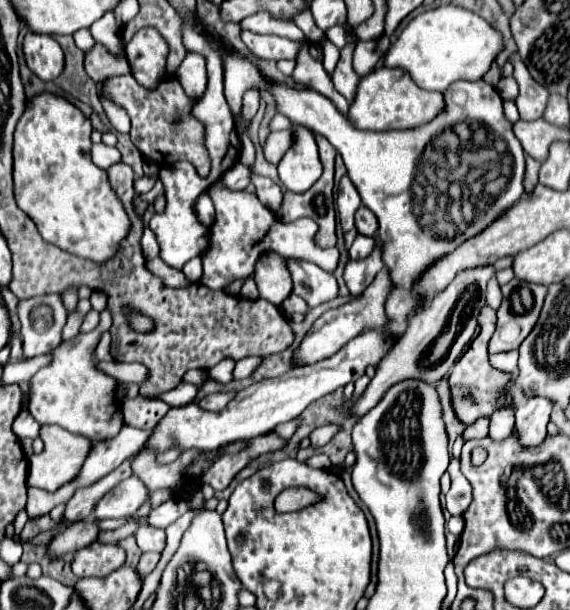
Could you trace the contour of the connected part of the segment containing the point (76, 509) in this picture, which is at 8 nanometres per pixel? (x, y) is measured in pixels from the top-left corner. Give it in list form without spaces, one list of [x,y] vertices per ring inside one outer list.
[[[128,458],[122,466],[118,466],[114,472],[104,476],[100,482],[76,490],[74,498],[68,502],[66,512],[64,512],[64,522],[74,522],[74,520],[84,520],[90,516],[90,512],[96,508],[96,502],[112,490],[116,484],[120,484],[124,478],[132,476],[132,458]]]

